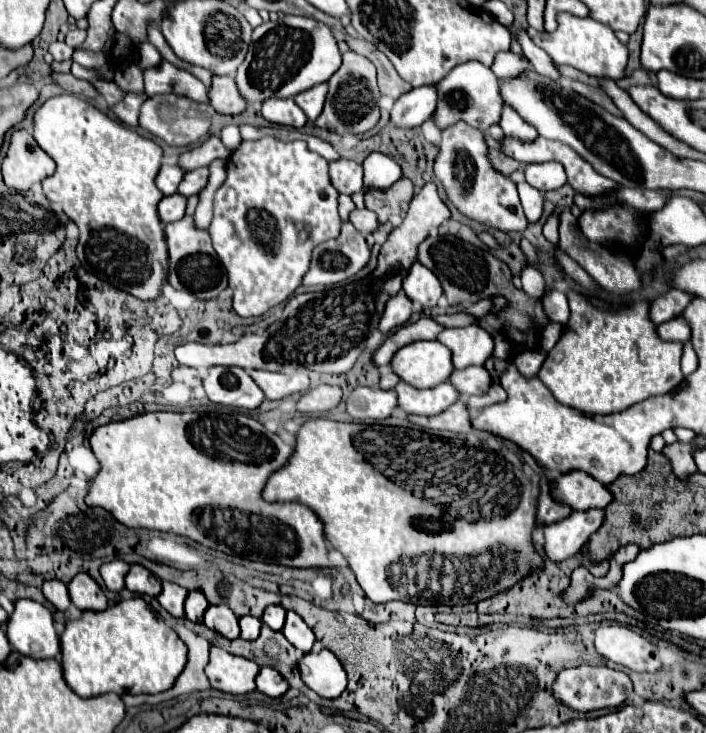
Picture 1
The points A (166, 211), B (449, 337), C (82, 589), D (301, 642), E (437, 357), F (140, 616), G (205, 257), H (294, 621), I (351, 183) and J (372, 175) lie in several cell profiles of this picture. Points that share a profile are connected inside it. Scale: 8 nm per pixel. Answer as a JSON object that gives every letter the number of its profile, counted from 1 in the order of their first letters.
{"A":1,"B":2,"C":3,"D":4,"E":5,"F":6,"G":7,"H":4,"I":8,"J":9}

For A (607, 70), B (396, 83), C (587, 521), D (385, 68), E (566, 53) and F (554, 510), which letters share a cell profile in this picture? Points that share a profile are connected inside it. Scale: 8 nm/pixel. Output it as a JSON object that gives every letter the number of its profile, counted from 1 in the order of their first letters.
{"A":1,"B":2,"C":3,"D":2,"E":1,"F":4}

